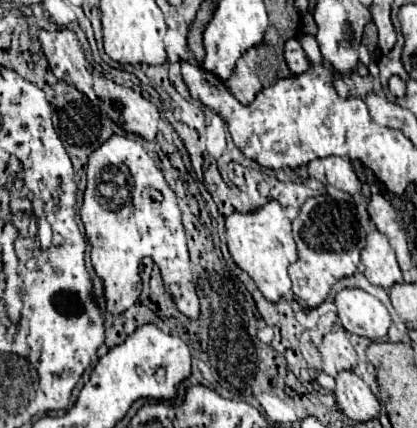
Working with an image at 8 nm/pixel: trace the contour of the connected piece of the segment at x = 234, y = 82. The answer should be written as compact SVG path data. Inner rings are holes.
M242 59L236 61L234 73L224 81L224 85L230 89L230 93L232 93L242 105L252 103L254 97L256 97L256 93L262 89L260 79L256 77L254 71L248 69L248 65L246 65Z

